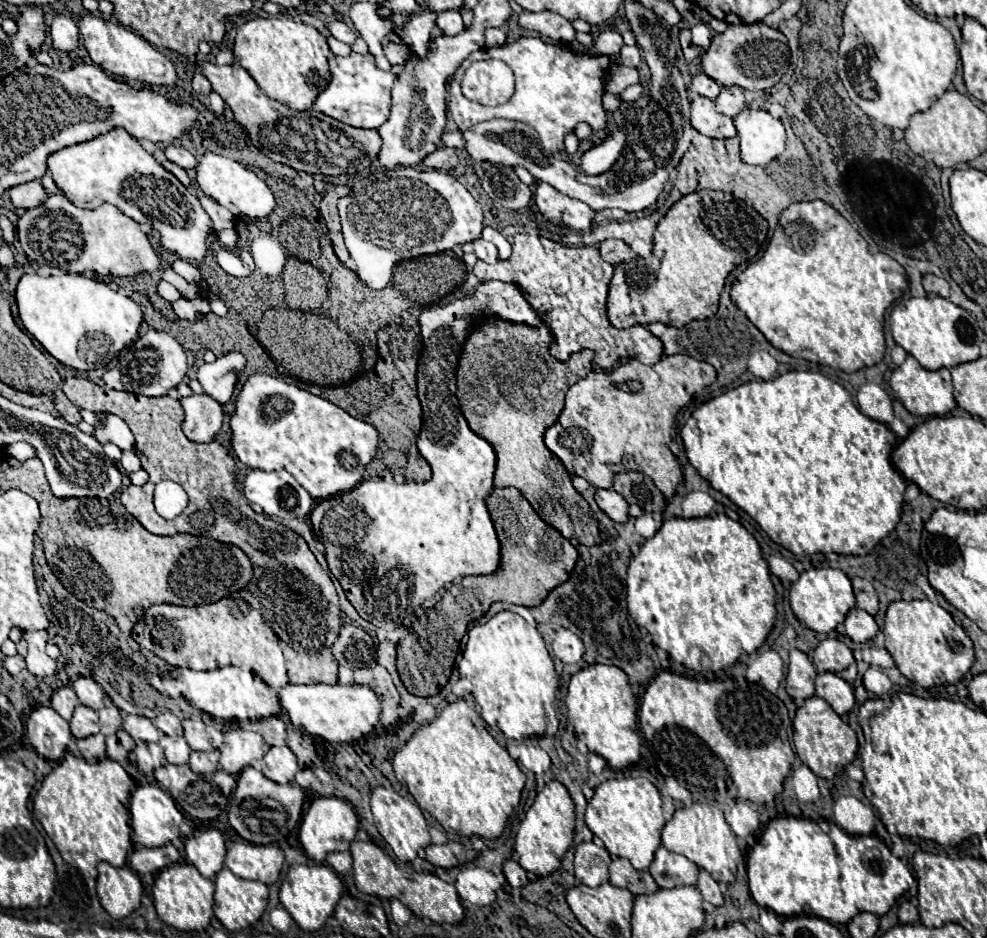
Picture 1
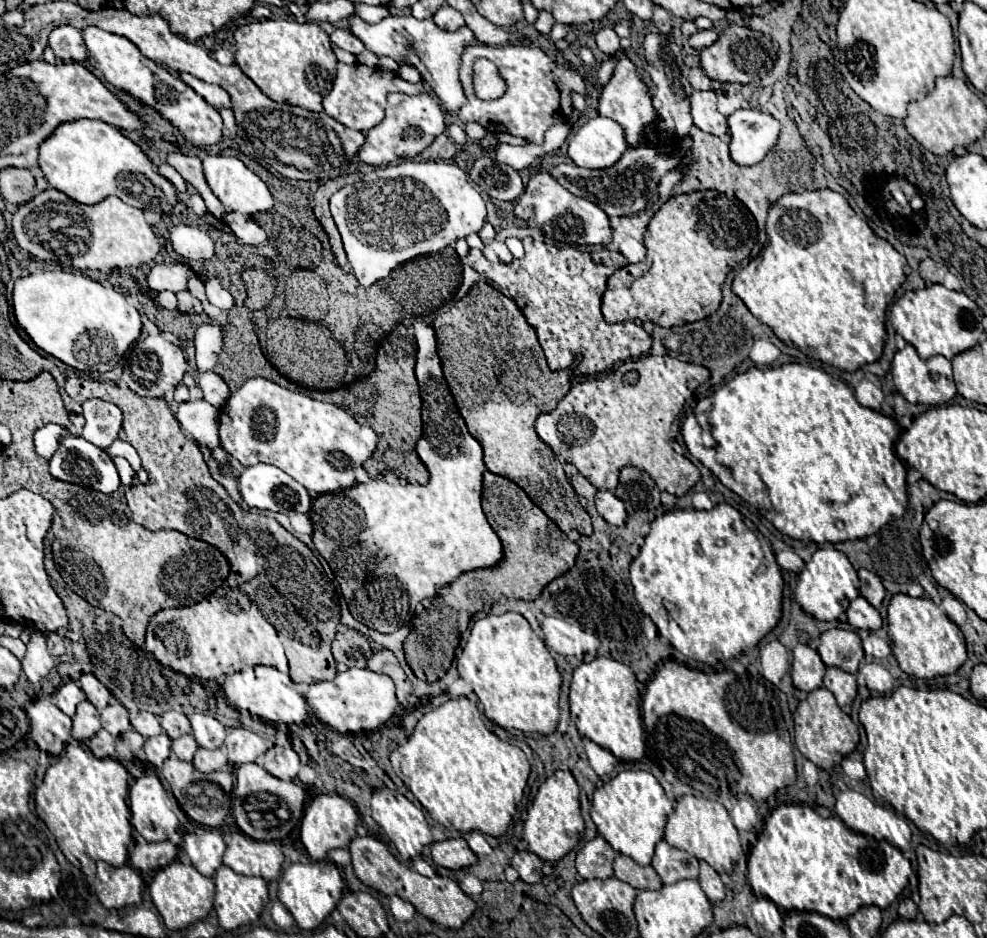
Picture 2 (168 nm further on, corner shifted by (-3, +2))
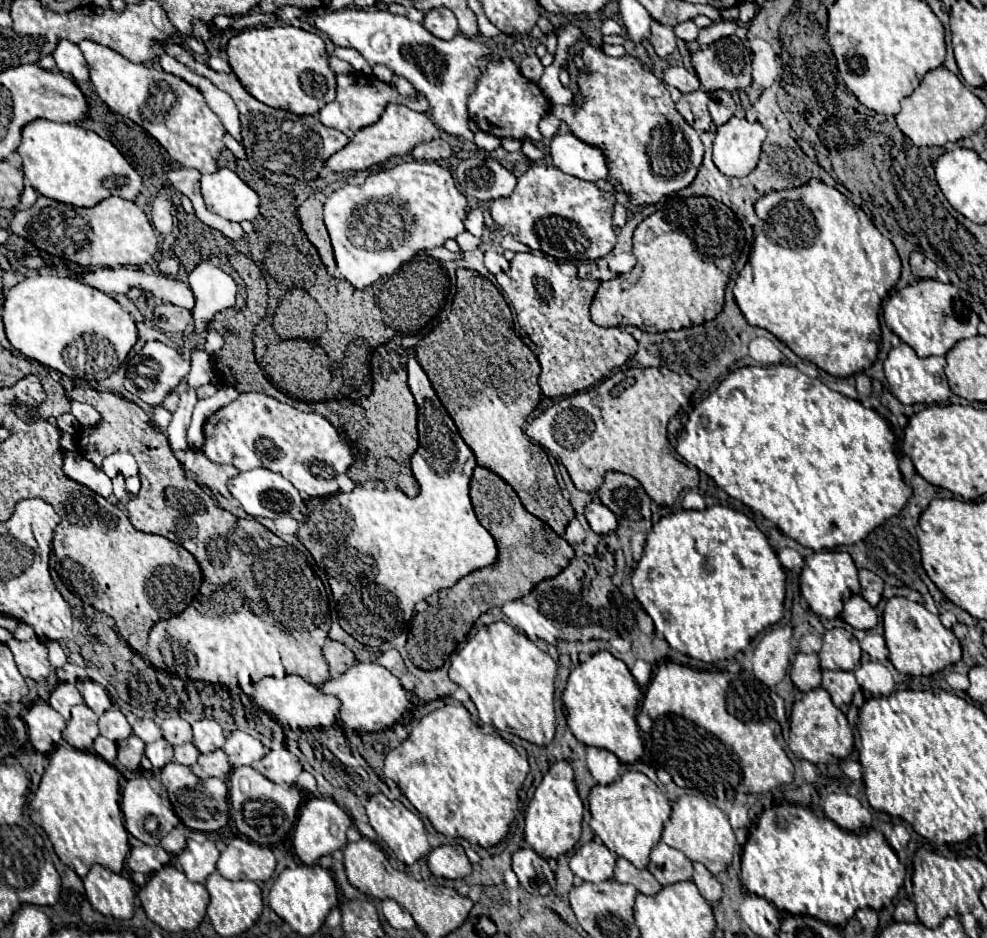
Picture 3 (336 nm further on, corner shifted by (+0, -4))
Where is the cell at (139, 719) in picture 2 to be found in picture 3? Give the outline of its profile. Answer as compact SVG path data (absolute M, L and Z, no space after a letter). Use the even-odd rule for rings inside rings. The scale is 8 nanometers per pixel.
M128 715L128 721L134 729L134 735L140 737L144 743L150 743L150 741L156 741L162 737L160 727L152 719L140 719L136 715Z

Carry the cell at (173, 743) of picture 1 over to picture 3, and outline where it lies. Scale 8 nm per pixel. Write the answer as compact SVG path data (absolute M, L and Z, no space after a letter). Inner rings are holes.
M186 743L186 745L180 745L180 747L174 747L174 759L186 767L194 765L196 759L198 759L200 751L196 749L194 743Z

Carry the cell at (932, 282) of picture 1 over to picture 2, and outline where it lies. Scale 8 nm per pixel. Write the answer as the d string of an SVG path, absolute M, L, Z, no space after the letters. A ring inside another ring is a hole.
M925 259L919 265L919 275L923 277L923 281L927 283L943 283L945 273L949 271L949 267L943 261L933 261L933 259Z

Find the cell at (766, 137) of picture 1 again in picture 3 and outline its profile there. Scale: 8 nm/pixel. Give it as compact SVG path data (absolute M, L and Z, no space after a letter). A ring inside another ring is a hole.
M732 117L716 129L712 145L714 165L728 177L744 177L754 171L766 129L760 123Z

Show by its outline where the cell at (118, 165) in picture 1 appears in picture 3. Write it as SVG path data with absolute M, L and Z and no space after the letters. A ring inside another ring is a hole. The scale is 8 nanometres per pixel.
M36 119L22 127L22 141L16 149L22 157L24 177L38 195L76 207L94 207L110 195L134 199L142 191L142 177L106 139L76 123L54 123Z

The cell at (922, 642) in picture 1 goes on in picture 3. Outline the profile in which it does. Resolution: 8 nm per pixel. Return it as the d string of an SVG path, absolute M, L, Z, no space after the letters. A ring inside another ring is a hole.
M892 597L884 607L884 641L890 651L890 661L896 671L906 675L932 675L962 659L962 649L956 635L940 623L940 617L924 605L904 597Z

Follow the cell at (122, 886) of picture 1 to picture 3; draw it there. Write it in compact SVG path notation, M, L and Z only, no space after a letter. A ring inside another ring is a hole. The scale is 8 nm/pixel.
M92 865L82 881L86 899L90 901L92 909L116 919L132 917L132 899L136 895L136 885L128 877L114 873L102 865Z

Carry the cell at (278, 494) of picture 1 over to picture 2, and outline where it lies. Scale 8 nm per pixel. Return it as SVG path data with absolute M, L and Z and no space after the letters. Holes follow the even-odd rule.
M275 465L247 467L239 477L239 489L245 503L253 509L269 509L279 513L307 513L311 497L307 489Z

